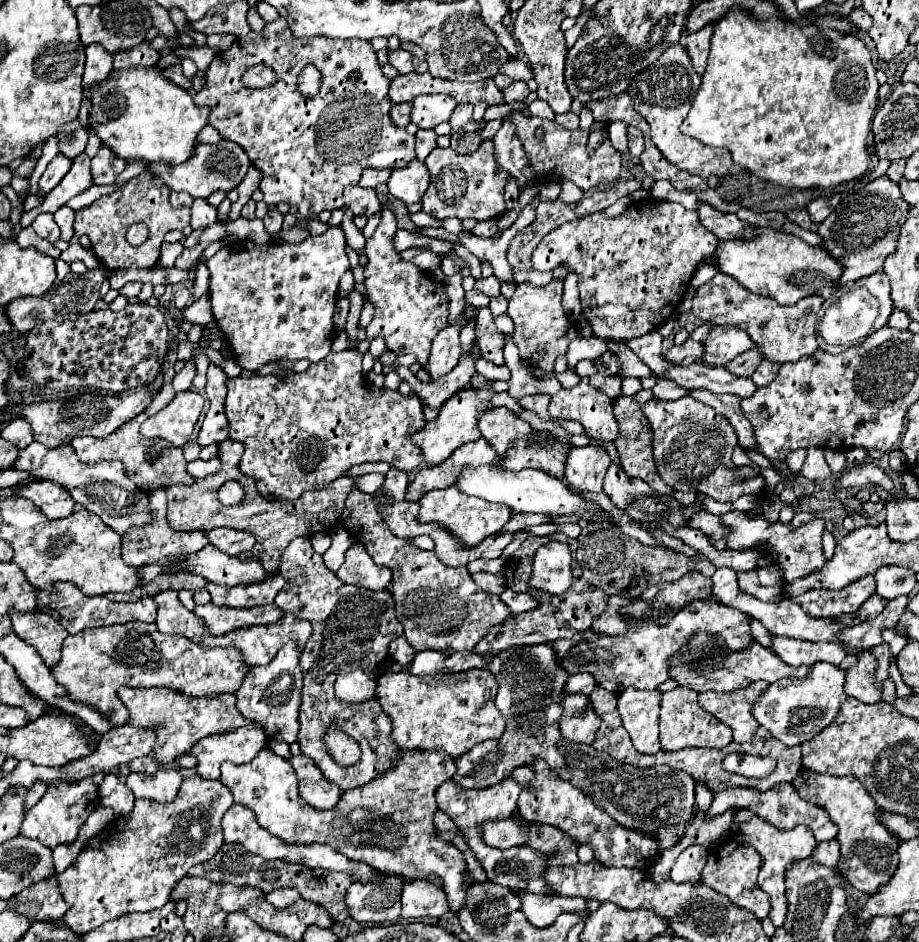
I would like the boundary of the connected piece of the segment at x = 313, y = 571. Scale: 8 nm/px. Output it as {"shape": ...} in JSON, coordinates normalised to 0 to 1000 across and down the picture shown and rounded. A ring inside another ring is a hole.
{"shape":[[[333,569],[320,571],[307,586],[303,594],[303,609],[311,616],[311,622],[303,628],[298,637],[300,643],[326,658],[335,658],[342,667],[326,699],[331,715],[324,777],[326,796],[346,811],[350,822],[363,830],[370,841],[396,834],[424,813],[435,794],[424,783],[424,762],[416,756],[409,741],[400,741],[392,747],[372,747],[366,743],[361,728],[366,718],[379,715],[387,709],[400,709],[400,713],[407,715],[409,707],[420,699],[422,684],[437,673],[437,662],[429,650],[429,635],[424,633],[422,624],[403,628],[398,624],[372,620],[368,611],[353,601],[350,590],[339,584],[339,577]],[[359,766],[368,766],[374,777],[392,790],[392,809],[372,815],[359,807],[350,790],[350,779]]]}

